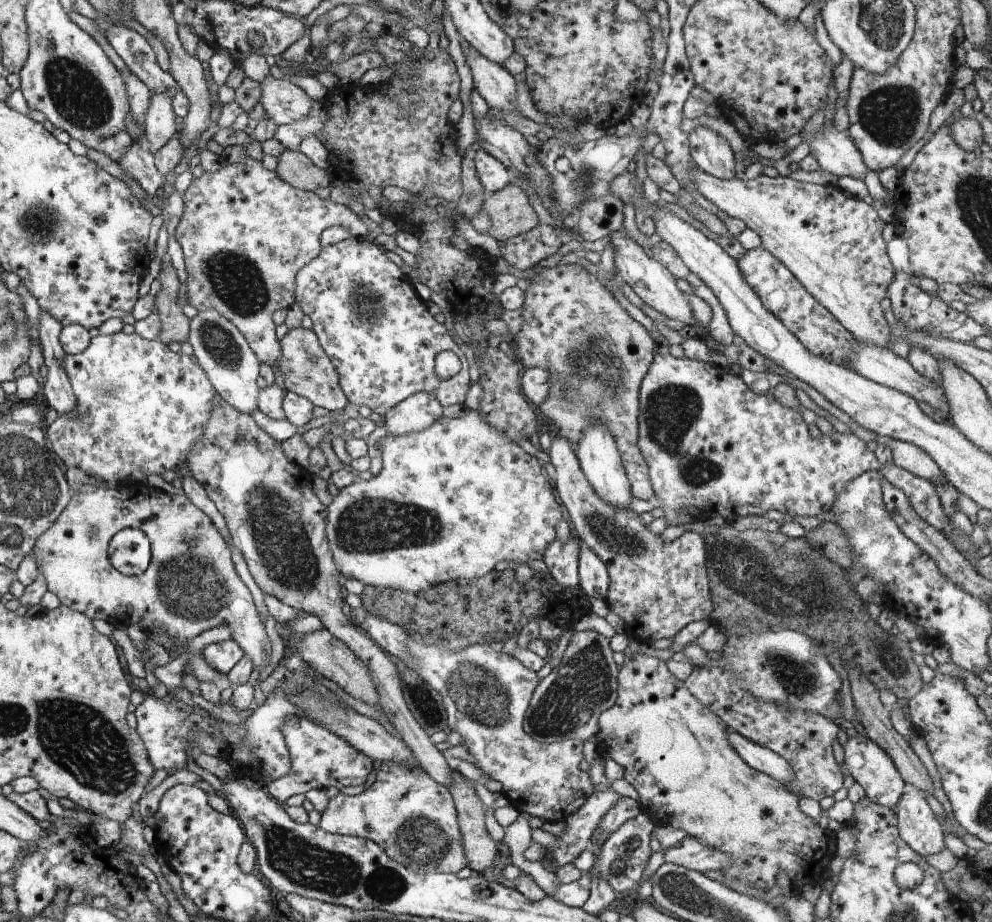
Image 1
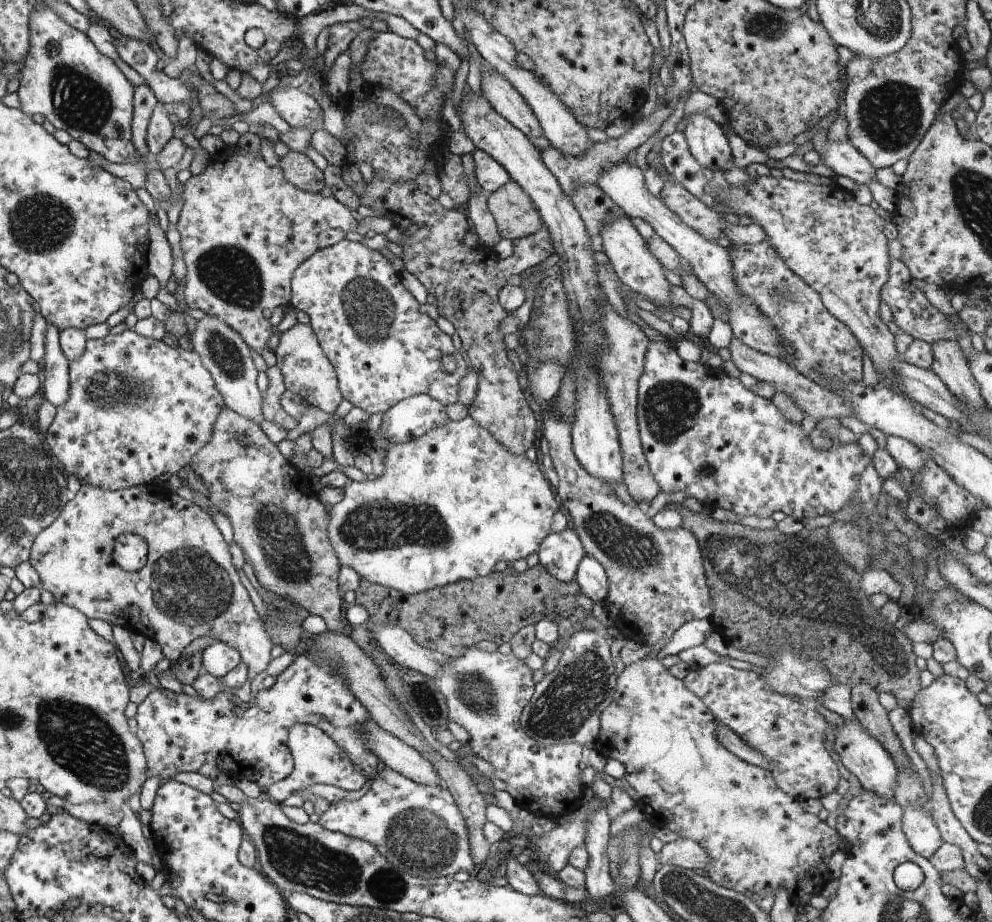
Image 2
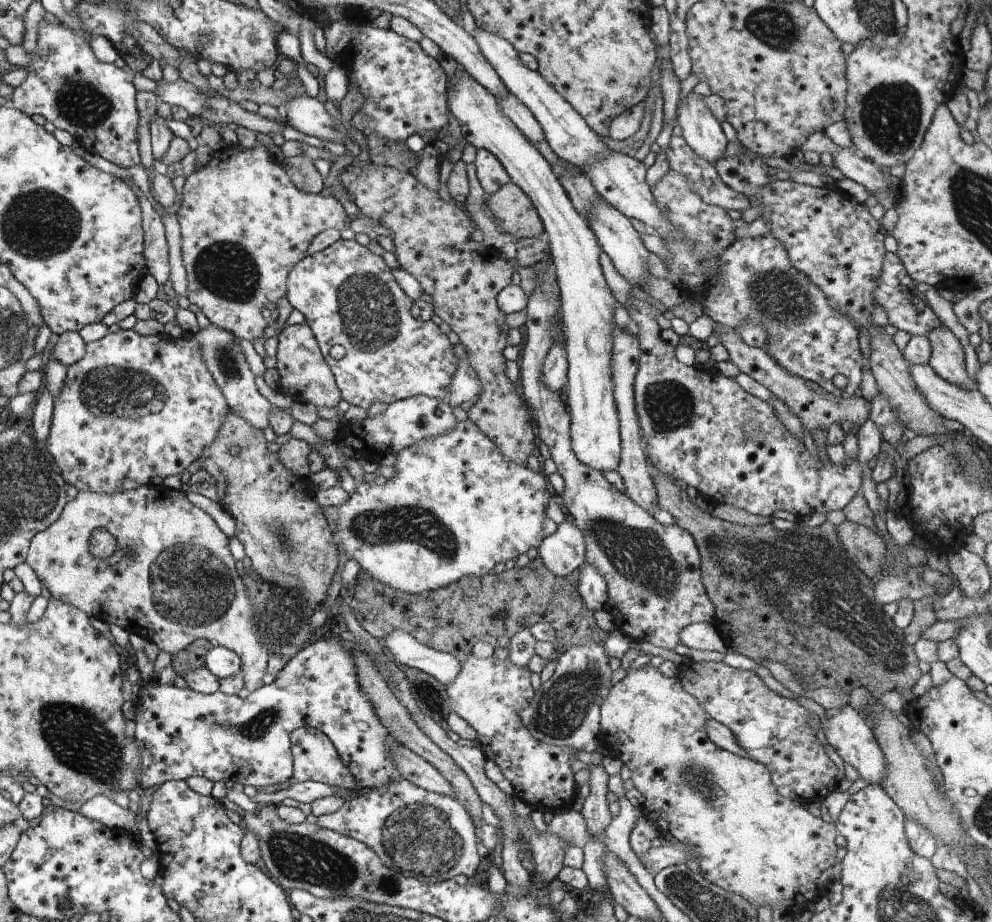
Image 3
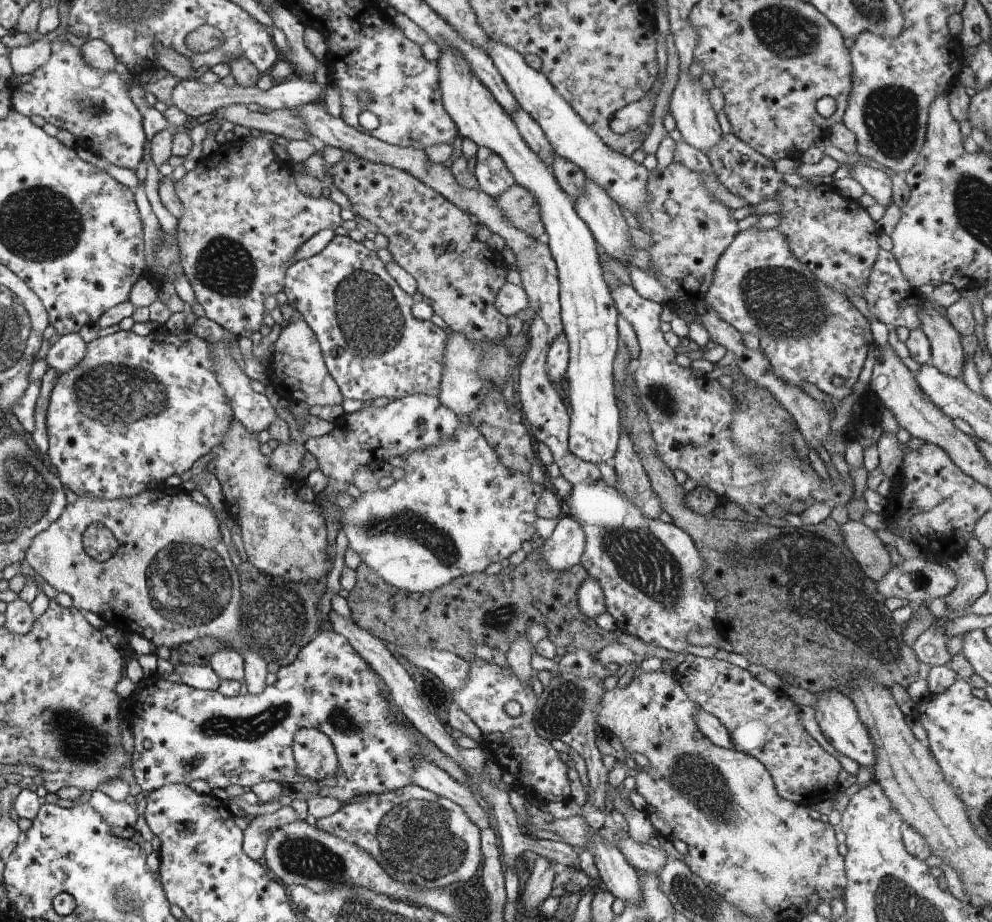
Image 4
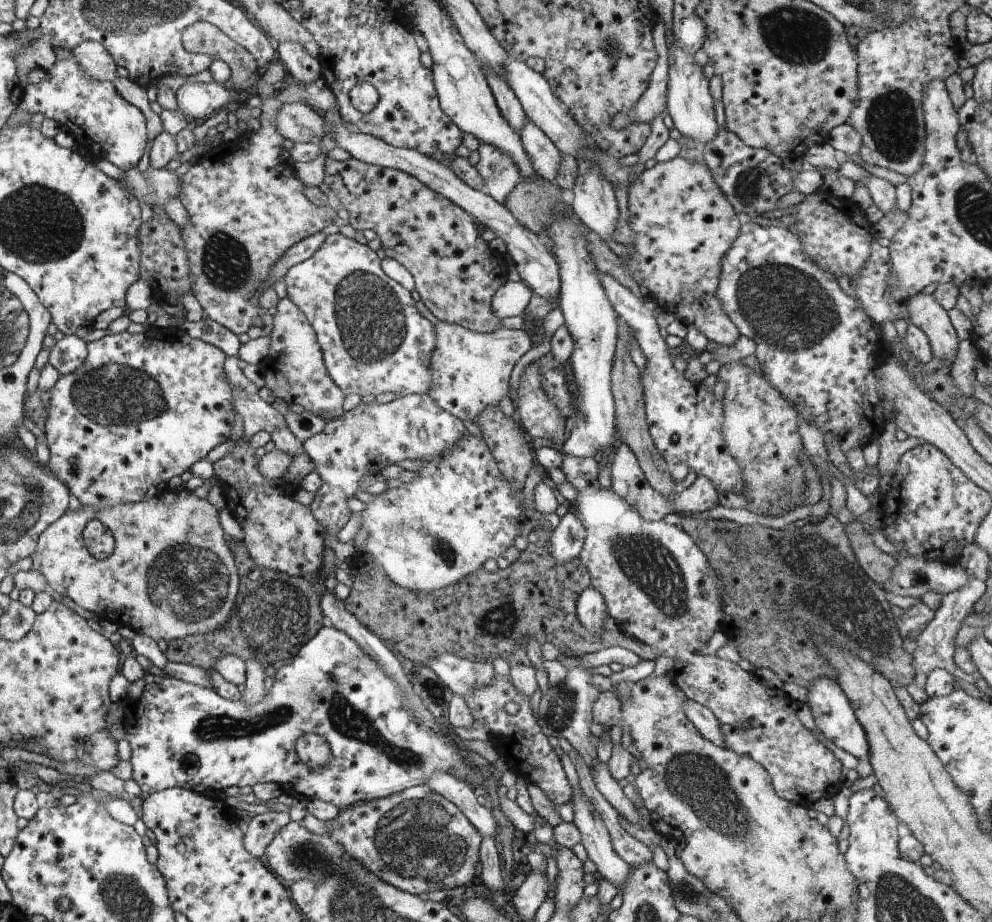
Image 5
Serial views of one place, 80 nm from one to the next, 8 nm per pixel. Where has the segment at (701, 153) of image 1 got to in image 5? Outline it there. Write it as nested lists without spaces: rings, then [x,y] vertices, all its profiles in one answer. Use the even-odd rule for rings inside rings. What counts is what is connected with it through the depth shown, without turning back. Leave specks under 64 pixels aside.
[[[674,47],[668,57],[667,110],[672,117],[674,127],[681,135],[692,138],[701,148],[716,138],[720,126],[716,121],[715,102],[710,94],[709,81],[703,68],[698,66],[690,54],[680,47]]]

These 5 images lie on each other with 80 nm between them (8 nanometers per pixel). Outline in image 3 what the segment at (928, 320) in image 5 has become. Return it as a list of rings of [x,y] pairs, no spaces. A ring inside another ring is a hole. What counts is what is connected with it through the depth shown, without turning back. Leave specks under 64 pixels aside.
[[[936,326],[930,334],[931,358],[929,366],[940,378],[954,384],[973,390],[976,382],[966,371],[965,353],[960,340],[944,326]]]

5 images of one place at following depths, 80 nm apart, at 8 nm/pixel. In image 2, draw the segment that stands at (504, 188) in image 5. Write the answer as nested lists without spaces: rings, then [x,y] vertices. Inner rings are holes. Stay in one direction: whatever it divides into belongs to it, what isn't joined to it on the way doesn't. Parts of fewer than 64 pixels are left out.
[[[476,149],[473,155],[476,163],[477,184],[487,195],[494,193],[512,180],[508,172],[486,152]]]

